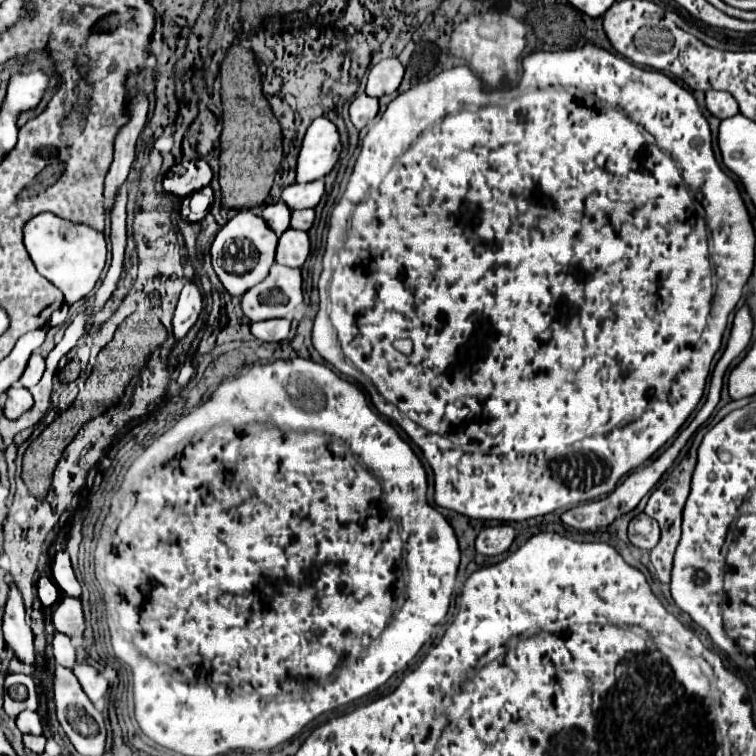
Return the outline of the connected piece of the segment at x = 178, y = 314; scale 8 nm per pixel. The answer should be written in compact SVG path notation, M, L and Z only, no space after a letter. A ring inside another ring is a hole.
M188 281L182 289L182 295L174 311L174 319L172 319L176 339L182 339L188 333L188 329L196 323L200 309L202 309L202 293L192 281Z

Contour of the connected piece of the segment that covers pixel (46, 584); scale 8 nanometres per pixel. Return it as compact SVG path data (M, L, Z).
M40 577L38 579L38 597L40 597L44 607L52 607L58 601L60 591L48 577Z

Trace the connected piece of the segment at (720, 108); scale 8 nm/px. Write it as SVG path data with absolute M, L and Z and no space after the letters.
M708 91L706 93L706 109L718 119L728 119L730 115L738 113L738 103L726 91Z

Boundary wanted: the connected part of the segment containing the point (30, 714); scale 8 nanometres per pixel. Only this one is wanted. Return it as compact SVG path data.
M22 711L16 719L16 725L22 733L32 733L32 735L42 735L42 723L38 713L34 711Z

